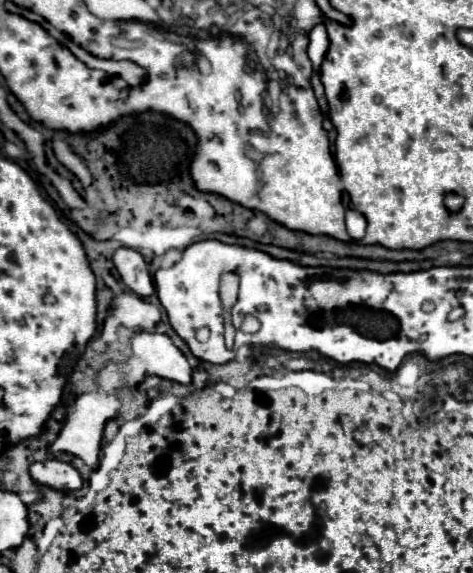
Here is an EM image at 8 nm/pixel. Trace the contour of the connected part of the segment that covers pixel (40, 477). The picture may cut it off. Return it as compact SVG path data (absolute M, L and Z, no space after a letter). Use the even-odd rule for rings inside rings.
M52 460L50 464L44 464L44 468L32 468L32 478L38 484L46 484L50 488L58 488L58 490L78 490L80 488L80 474L74 466L66 464L66 462L58 462Z

